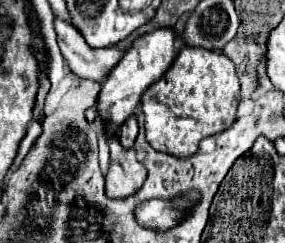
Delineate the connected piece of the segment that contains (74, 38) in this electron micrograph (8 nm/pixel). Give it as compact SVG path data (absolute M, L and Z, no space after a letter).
M55 18L55 32L57 32L57 44L61 48L63 58L67 60L67 66L79 78L101 82L103 78L107 78L111 68L115 68L117 62L123 58L123 52L115 46L91 50L79 38L81 34L61 18Z

